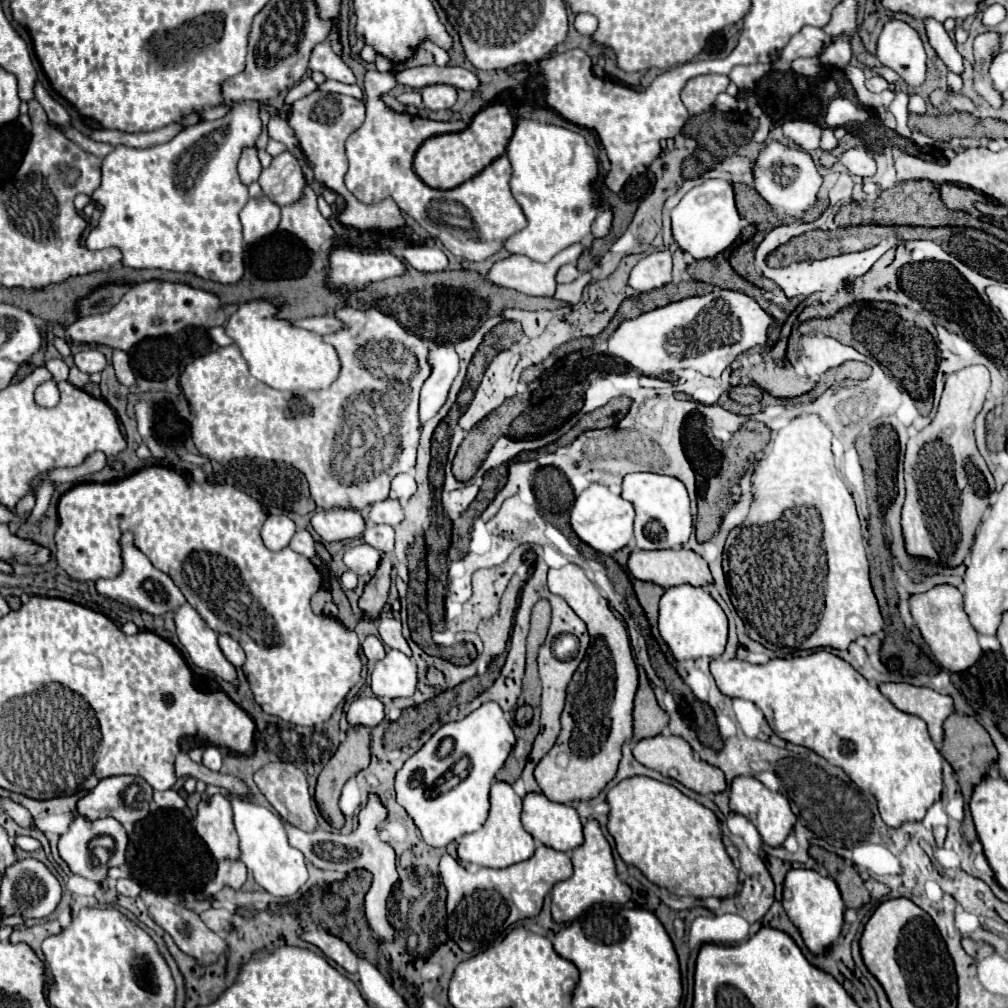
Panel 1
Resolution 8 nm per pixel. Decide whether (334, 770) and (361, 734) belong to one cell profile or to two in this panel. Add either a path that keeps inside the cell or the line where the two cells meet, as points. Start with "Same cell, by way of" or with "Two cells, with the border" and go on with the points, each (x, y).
Same cell, by way of (351, 757)

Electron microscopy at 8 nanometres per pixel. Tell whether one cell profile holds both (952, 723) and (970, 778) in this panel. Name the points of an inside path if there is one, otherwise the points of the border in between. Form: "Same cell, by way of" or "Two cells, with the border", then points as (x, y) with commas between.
Same cell, by way of (968, 751)

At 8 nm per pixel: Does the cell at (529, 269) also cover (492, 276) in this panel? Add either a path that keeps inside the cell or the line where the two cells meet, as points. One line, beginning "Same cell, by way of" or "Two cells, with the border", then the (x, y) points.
Same cell, by way of (511, 266)

